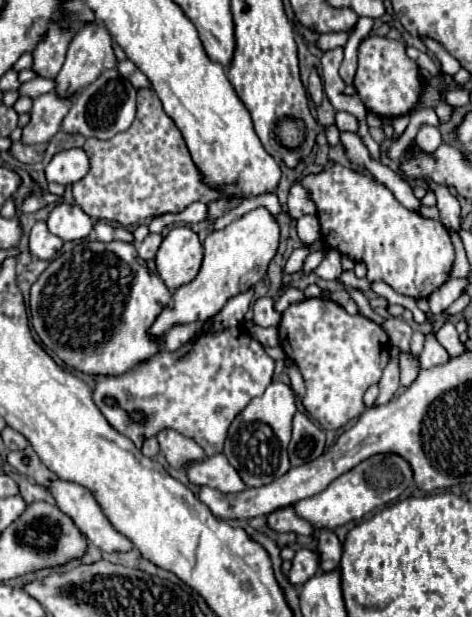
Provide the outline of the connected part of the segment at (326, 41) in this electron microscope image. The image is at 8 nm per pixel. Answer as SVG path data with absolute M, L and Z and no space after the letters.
M353 29L339 31L339 33L325 33L325 35L319 37L317 47L321 51L329 51L329 49L335 49L335 47L345 47L345 43L347 43L347 39L349 39L351 33L353 33Z

